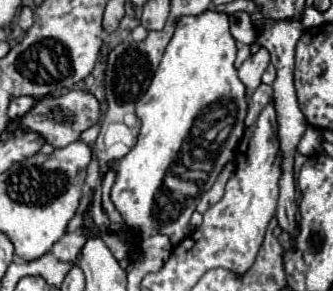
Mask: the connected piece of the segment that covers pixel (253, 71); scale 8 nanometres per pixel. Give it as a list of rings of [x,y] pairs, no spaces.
[[[260,48],[258,54],[244,60],[244,64],[238,68],[238,78],[246,86],[246,96],[252,96],[254,90],[260,86],[262,74],[268,64],[270,64],[270,54],[266,48]]]

